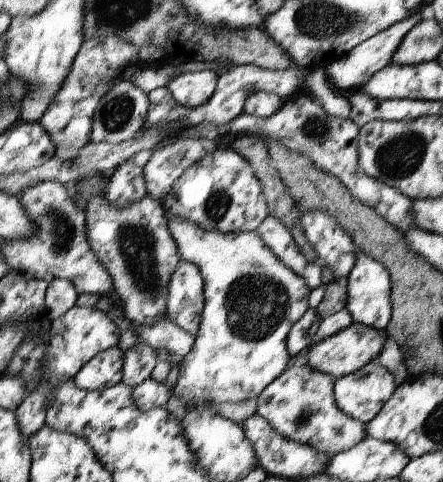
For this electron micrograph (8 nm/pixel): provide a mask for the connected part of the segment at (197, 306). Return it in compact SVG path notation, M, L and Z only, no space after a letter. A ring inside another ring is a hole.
M181 260L170 276L166 317L192 336L198 334L204 310L204 280L196 264Z

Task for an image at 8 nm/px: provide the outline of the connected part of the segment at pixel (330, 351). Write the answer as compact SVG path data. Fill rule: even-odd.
M352 323L334 336L324 338L324 340L316 342L314 346L310 346L306 352L305 364L308 364L316 372L326 372L337 379L362 370L366 364L372 362L374 358L378 358L387 338L386 329L378 330L378 328L370 328L360 323Z

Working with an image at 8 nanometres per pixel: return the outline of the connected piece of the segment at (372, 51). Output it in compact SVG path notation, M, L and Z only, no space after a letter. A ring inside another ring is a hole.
M422 4L422 8L418 12L414 12L412 16L408 16L404 20L399 20L396 24L392 24L390 28L386 28L384 32L376 34L372 38L365 40L346 52L340 60L335 60L325 68L327 72L327 78L330 80L330 84L337 90L342 91L350 90L350 88L361 88L364 86L376 72L380 72L382 68L388 66L398 44L402 42L402 39L406 36L406 32L410 32L410 28L414 28L422 20L422 12L426 8L427 4Z

